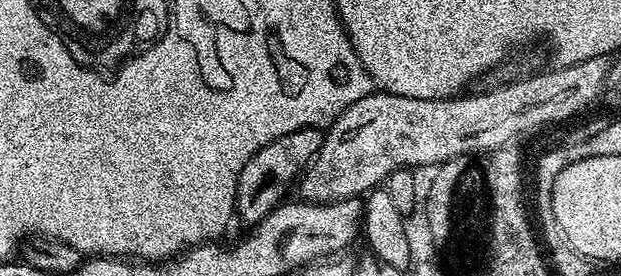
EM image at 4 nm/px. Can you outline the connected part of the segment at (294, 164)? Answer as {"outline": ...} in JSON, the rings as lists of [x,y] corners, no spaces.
{"outline":[[[304,128],[295,130],[283,138],[275,138],[263,150],[259,150],[243,166],[243,174],[237,176],[237,206],[236,219],[242,220],[245,226],[260,223],[269,212],[286,199],[285,187],[296,181],[301,173],[309,167],[317,156],[317,151],[323,146],[325,132],[320,128]]]}

